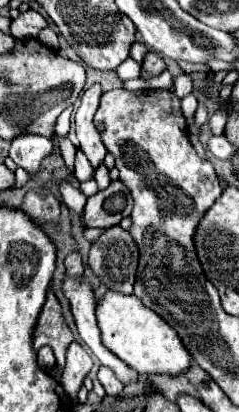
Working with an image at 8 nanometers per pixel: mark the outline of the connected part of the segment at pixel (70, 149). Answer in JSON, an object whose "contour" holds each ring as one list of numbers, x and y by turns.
{"contour":[[53,137,55,141,59,141,59,145,61,145,61,155,64,159,64,162,67,166,67,168,74,172,74,160,75,160,75,154,77,152,77,148,67,137]]}

